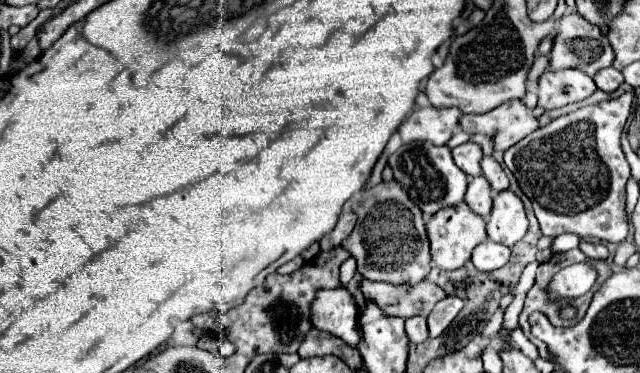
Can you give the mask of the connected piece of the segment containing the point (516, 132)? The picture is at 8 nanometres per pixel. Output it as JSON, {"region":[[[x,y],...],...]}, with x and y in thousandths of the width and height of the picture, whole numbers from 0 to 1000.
{"region":[[[797,268],[759,306],[725,306],[722,349],[769,370],[772,402],[791,408],[809,375],[844,343],[841,316],[819,284],[816,268]]]}

